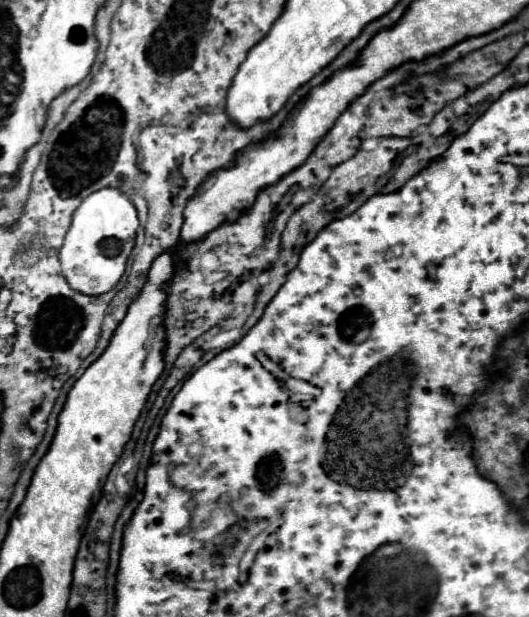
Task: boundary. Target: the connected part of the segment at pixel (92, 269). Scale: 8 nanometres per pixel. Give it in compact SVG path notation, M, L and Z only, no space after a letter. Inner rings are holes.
M101 188L87 196L73 214L69 232L59 252L63 276L69 286L87 296L101 296L117 286L127 258L135 246L139 218L133 202L119 188Z

